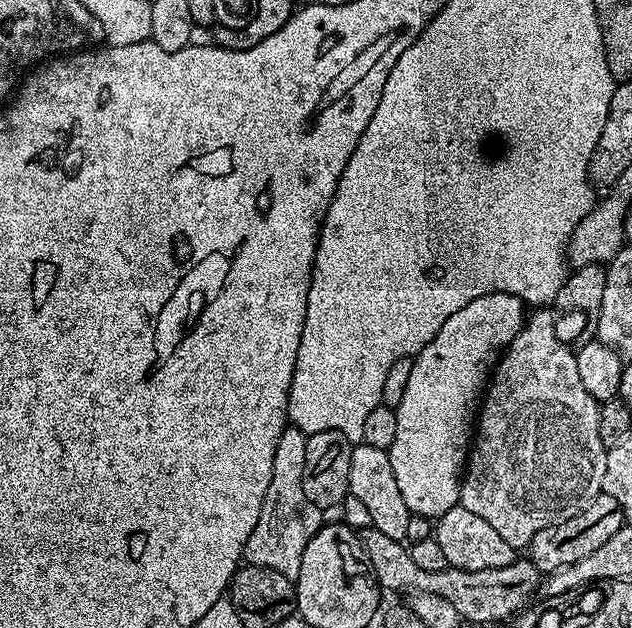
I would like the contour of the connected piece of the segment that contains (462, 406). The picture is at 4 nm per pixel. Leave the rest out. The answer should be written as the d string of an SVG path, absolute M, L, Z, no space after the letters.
M492 292L488 296L480 296L476 300L472 300L472 304L464 304L464 308L460 308L460 312L452 312L452 316L448 316L448 320L444 320L444 328L440 328L440 332L436 332L436 336L432 336L432 340L428 344L424 344L421 352L415 354L409 363L409 366L411 365L410 375L407 376L406 383L402 386L402 395L399 396L398 402L396 401L396 440L392 440L388 453L392 460L392 472L396 475L396 485L400 488L400 496L404 496L404 504L408 504L411 514L419 514L425 518L436 520L444 512L448 512L448 508L459 505L462 496L462 475L470 453L472 435L476 429L476 415L480 410L480 399L487 389L488 379L497 367L499 358L512 344L512 340L516 340L527 317L527 303L508 292Z

